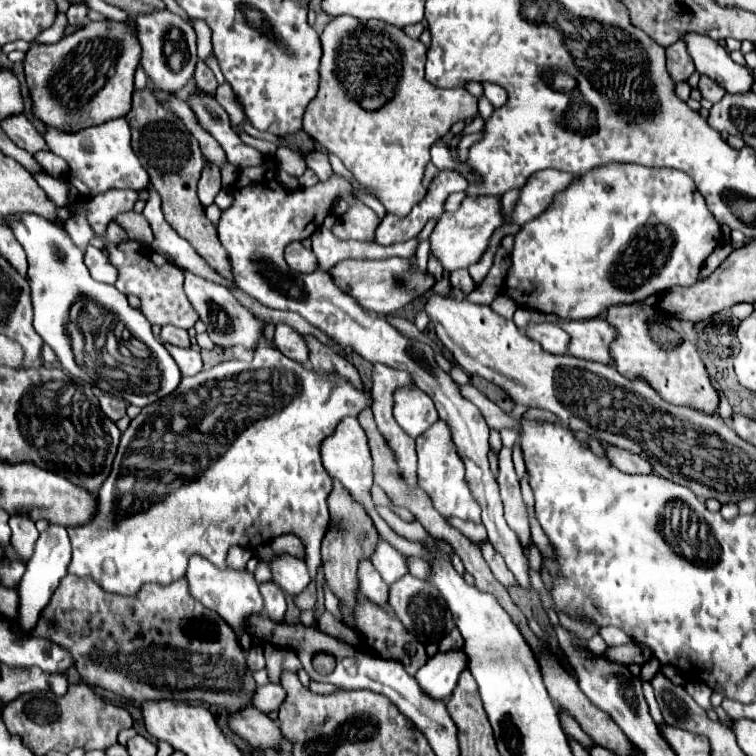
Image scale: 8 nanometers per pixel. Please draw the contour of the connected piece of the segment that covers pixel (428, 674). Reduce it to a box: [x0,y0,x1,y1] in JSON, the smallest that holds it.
[415,650,467,700]

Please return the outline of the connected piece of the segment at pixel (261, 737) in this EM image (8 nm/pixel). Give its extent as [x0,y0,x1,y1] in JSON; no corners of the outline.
[229,704,283,748]

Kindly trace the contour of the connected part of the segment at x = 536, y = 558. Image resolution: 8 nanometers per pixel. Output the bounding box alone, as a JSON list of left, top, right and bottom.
[529,540,542,572]

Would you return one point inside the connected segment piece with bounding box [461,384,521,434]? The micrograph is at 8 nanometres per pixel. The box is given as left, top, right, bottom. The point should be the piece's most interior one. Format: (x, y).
(495, 417)

